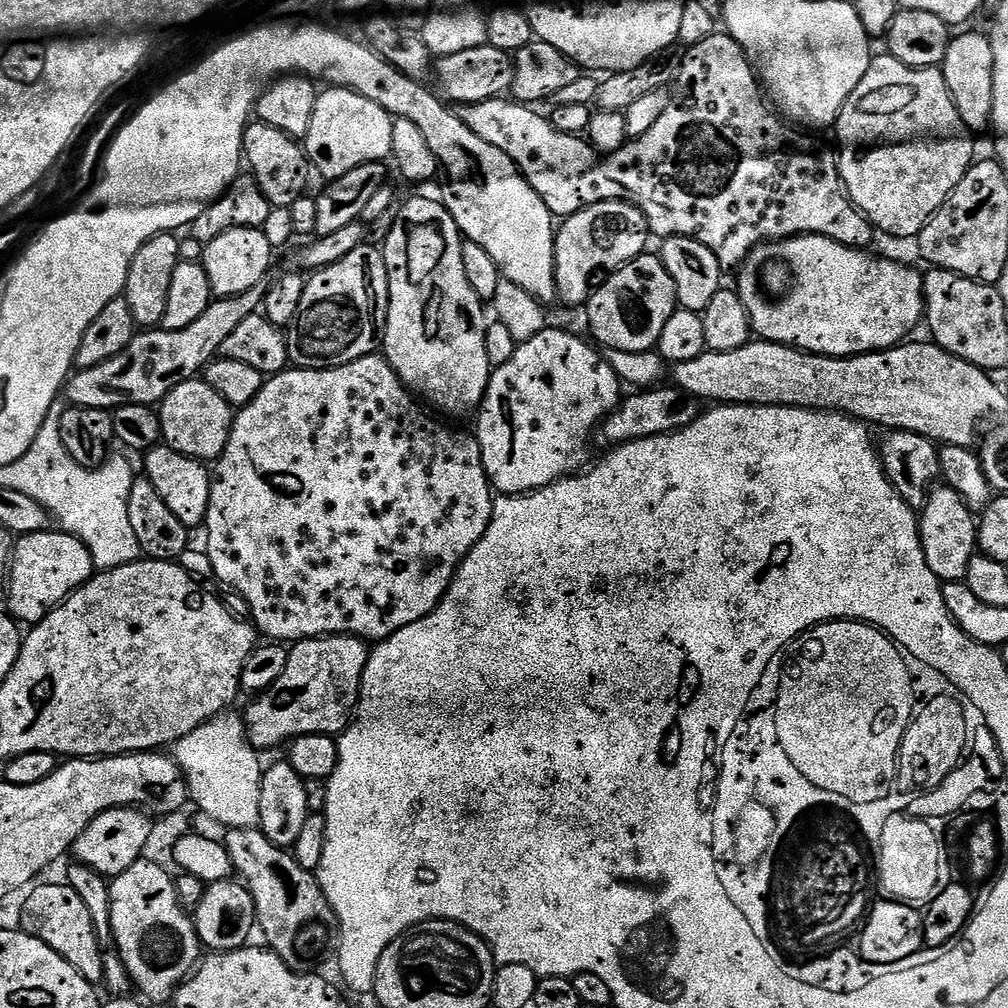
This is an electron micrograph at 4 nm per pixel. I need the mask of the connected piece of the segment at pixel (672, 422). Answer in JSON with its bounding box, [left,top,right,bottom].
[598,386,702,446]

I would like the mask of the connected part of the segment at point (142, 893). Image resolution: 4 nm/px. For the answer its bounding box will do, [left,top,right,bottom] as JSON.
[108,859,202,1004]

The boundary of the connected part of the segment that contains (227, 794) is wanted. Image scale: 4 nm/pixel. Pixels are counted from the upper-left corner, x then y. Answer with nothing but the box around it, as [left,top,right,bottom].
[174,710,264,830]

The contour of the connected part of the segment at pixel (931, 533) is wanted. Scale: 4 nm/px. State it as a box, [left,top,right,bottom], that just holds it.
[919,486,978,582]

